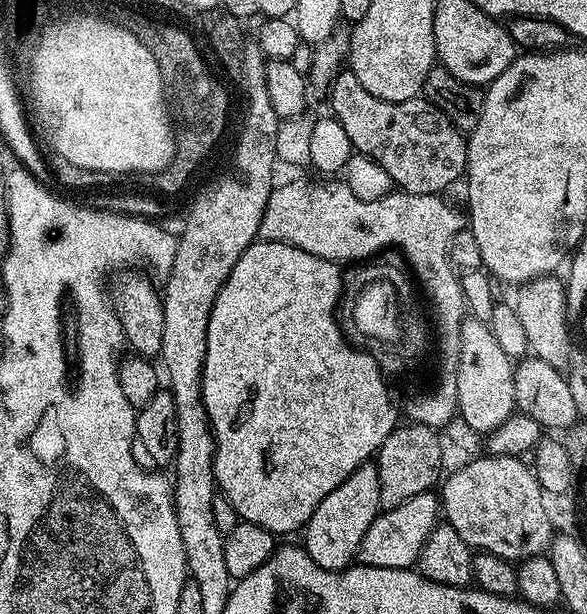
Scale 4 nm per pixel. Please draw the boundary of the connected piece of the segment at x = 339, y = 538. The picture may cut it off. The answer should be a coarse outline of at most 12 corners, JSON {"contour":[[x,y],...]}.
{"contour":[[372,461],[303,528],[319,568],[346,569],[382,509]]}

